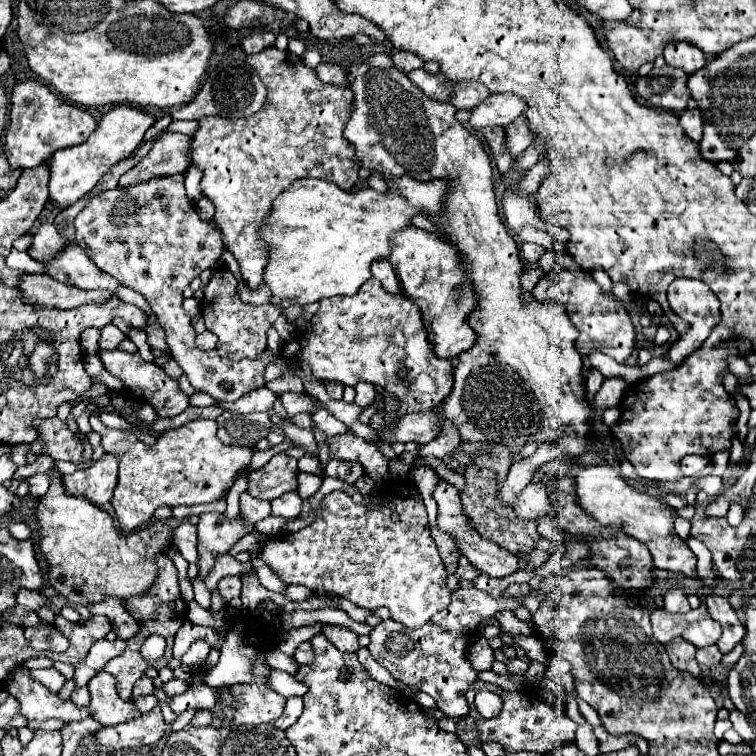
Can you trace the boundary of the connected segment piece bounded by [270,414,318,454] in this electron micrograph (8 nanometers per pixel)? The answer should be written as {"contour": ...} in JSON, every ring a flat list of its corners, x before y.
{"contour":[[272,414,270,418,272,418,272,422,276,426,280,426,284,430,286,438,294,440,298,448,304,448,306,454,318,454,318,446,316,446,316,440,314,440,314,436,312,436,310,430,302,430,298,426,292,426,290,422,284,422,284,418,278,416,278,414]]}

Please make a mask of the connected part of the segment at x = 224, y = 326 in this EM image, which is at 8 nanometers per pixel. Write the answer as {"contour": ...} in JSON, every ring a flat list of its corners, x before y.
{"contour":[[220,266,208,286,204,288,202,298,202,316,206,322,206,328,218,336,218,352,224,358,240,360,240,358,256,358,260,352,266,350,266,330,276,322,280,316,278,306,252,306,240,300,236,290,236,278,232,272,228,272,224,266]]}

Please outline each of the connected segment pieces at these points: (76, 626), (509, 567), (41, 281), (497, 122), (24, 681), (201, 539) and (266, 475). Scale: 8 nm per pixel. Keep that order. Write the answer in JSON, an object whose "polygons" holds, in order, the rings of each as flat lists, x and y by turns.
{"polygons":[[[56,614,54,626,70,640,70,648,62,654,44,654,44,656,50,656,52,660,60,660,66,664,82,662,92,644,102,640,110,632,110,622,104,616,92,616,80,622,68,622,64,616]],[[440,478,436,488,434,488,434,492,432,492,432,498,438,504,438,528,448,532,448,534,452,534,456,538,460,554,464,554,482,574,488,574,492,578,502,578,502,576,514,574,518,570,518,558,512,552,500,548,496,542,486,540,486,538,482,538,478,534,478,530,474,528,474,524,470,522,470,518,464,512,464,506,460,502,460,492,452,484,448,484,446,480]],[[32,274,24,278,18,286,24,294,24,302,34,302,34,306,56,306,56,308,76,308,82,304,104,304,114,294,104,290,76,290,74,286,64,286,46,274]],[[490,94,486,100,472,108,468,124,476,130,484,126,506,126,522,114,524,102,516,94]],[[26,668,16,670,12,678,8,678,8,686,4,686,8,694,18,698,20,712,28,720,48,720,58,718,62,722,84,720,90,716,88,708,78,708,72,700,60,700,40,682,34,682]],[[210,512,200,514,198,522,198,552,200,552,200,574,198,578,204,580,204,576,214,566,216,554,226,554,240,538,253,532,254,526,246,526,243,517,239,514,234,520,228,520,222,514]],[[276,454,268,464,248,474,246,492,254,498,272,502,284,492,298,490,298,462,288,454]]]}

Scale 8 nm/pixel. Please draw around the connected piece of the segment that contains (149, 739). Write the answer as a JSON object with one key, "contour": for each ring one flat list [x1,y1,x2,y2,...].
{"contour":[[156,706,148,714,142,714,140,718,136,718,136,722,132,724,102,728,92,736,96,738,98,744,106,748,122,750,122,748,140,748,140,746,156,744,162,738,164,730,166,730,166,724,160,714,160,706]]}

